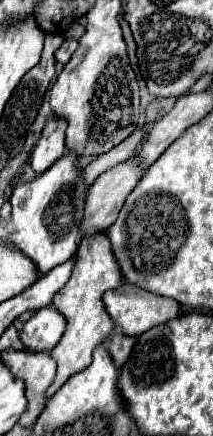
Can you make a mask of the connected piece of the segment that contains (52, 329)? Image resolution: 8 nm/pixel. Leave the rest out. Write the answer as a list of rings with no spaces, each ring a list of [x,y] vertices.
[[[49,305],[35,311],[35,315],[23,325],[19,335],[23,345],[33,353],[51,351],[59,343],[65,325],[67,321],[63,321],[63,315],[53,305]]]

